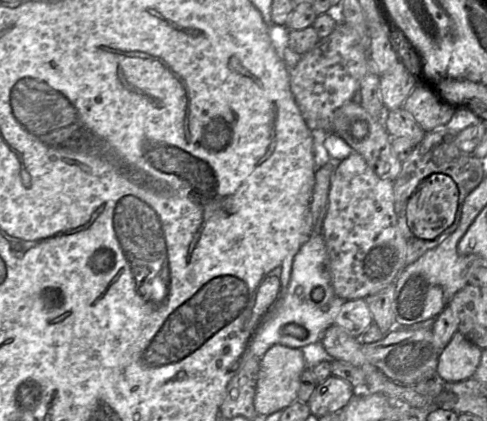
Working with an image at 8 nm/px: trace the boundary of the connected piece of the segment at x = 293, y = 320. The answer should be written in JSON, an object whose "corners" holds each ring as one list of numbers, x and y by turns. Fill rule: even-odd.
{"corners":[[312,214,311,217,312,230,293,260,287,291,276,310,254,334,249,345,251,355,261,358,275,344,301,349,320,342,326,329,335,324,336,316,345,302,334,292,323,232,314,227],[315,288,324,290,324,297,320,302,312,300,311,295]]}

